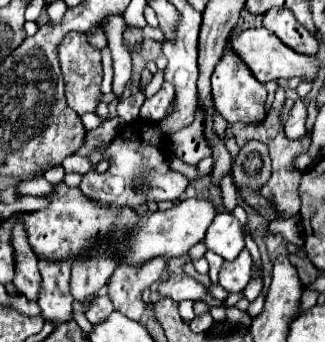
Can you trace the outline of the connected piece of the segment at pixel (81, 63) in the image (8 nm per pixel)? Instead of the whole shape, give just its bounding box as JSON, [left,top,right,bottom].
[58,32,102,114]

